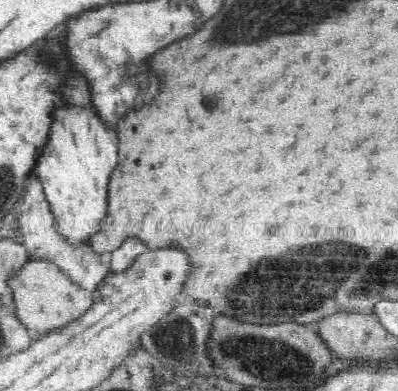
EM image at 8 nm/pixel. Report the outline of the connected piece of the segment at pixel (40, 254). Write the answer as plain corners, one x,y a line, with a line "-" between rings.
38,175
30,179
24,187
24,203
21,206
21,214
17,220
17,233
19,240
26,246
31,258
54,263
62,272
68,274
72,280
80,284
83,288
94,291
97,285
101,284
101,279
109,272
101,263
101,258
94,251
75,249
69,245
58,232
56,232
56,219
51,213
48,201
46,201
43,187

